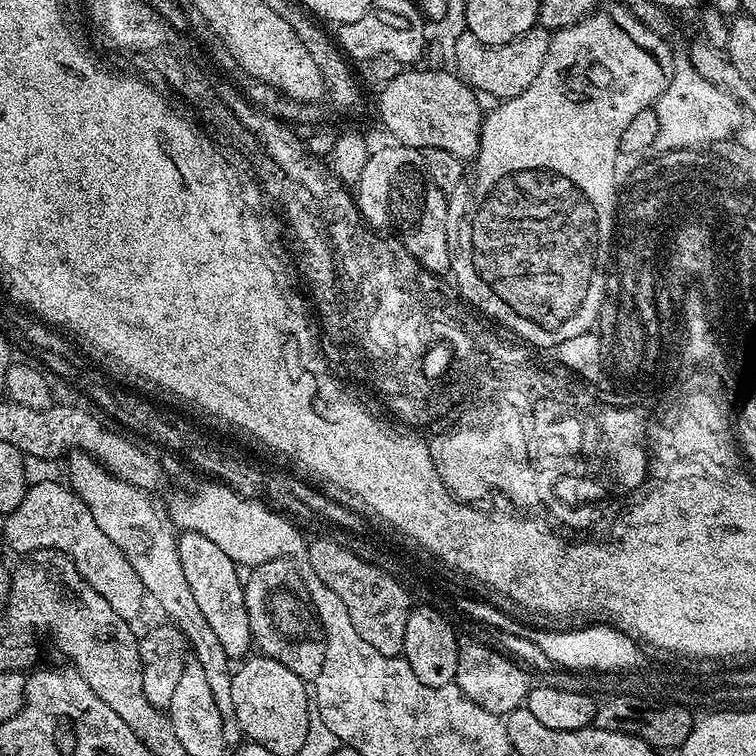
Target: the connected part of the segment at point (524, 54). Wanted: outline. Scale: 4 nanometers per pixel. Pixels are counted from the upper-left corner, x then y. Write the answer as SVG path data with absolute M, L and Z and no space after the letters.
M539 26L505 44L478 42L478 38L474 38L474 34L466 30L458 38L458 42L454 42L450 60L451 63L456 63L455 75L469 88L480 94L485 92L488 96L497 96L495 99L503 102L521 96L530 86L530 82L538 78L538 70L542 70L542 62L546 62L551 41L548 29Z

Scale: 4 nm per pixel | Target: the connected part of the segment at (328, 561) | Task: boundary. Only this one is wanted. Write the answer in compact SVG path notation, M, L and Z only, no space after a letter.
M313 539L308 544L308 559L310 566L314 566L314 574L342 598L346 610L350 614L350 622L354 622L354 630L365 642L370 642L378 654L399 656L404 651L406 636L406 618L412 613L413 607L404 597L404 592L384 576L384 572L376 572L376 568L368 568L368 564L360 564L360 560L353 560L344 549L335 544L319 543Z

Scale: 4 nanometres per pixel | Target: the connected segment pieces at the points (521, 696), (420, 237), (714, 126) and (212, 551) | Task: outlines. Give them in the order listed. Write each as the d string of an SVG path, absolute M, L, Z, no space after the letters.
M461 635L459 642L458 670L454 683L462 690L462 694L466 694L466 698L470 698L470 702L478 702L482 710L490 710L490 714L501 718L507 718L516 708L525 707L530 681L510 657L468 636Z
M388 142L385 148L369 151L362 178L354 185L354 199L361 218L372 230L387 230L414 254L426 270L444 274L452 267L446 232L448 196L434 186L424 169L424 154L419 148Z
M690 60L677 61L673 65L672 80L656 100L654 109L659 130L653 151L658 154L688 152L711 139L732 138L745 123L740 102L724 89L702 78Z
M181 531L176 545L178 558L182 558L186 582L190 582L190 591L194 594L194 602L198 602L198 610L202 610L206 622L210 622L210 630L214 630L222 650L226 650L229 658L247 657L254 641L250 630L250 614L246 614L241 569L215 542L210 542L210 538L205 538L203 534Z

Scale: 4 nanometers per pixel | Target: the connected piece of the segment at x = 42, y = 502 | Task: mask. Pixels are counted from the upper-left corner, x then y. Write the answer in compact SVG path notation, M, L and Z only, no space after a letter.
M40 480L29 487L28 492L18 502L13 512L7 513L4 520L4 540L16 552L44 552L51 554L61 552L74 562L74 566L82 574L82 578L114 609L123 620L135 621L135 616L146 605L146 593L134 566L102 534L98 522L94 522L94 514L82 502L80 495L72 491L67 483L59 484L56 480Z

